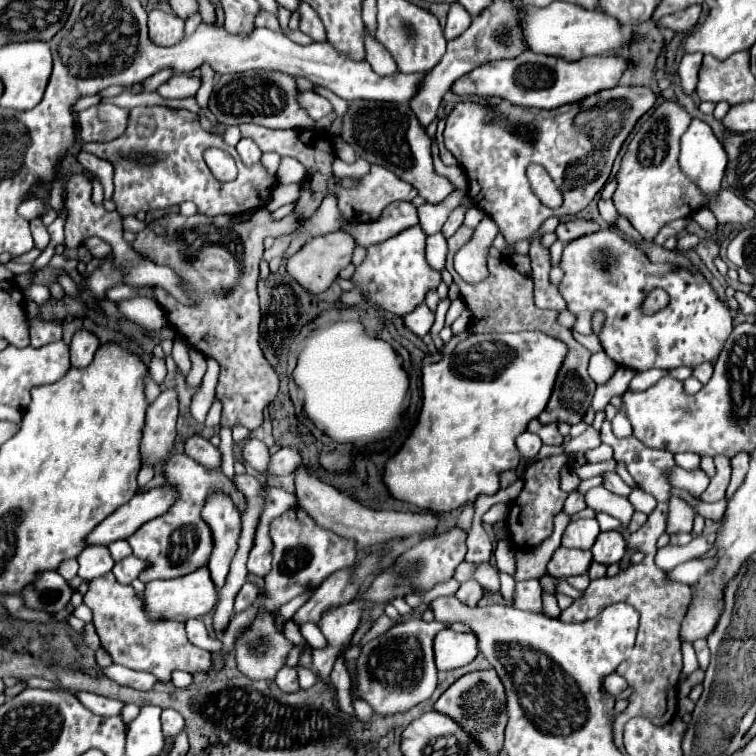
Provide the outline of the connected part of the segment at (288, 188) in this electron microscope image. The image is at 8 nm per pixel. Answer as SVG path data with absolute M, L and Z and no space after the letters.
M290 183L290 185L280 185L276 191L274 191L274 199L270 199L270 203L266 205L270 211L276 211L278 207L286 205L286 203L292 203L298 199L300 195L300 183Z

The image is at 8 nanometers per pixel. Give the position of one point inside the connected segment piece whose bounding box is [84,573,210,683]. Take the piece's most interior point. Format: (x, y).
(134, 640)

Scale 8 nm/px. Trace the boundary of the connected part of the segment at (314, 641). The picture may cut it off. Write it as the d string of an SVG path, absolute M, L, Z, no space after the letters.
M306 623L306 625L300 625L300 633L302 633L302 637L314 647L314 649L318 649L318 647L324 647L326 645L326 639L324 639L324 635L320 633L320 629L316 627L316 625L312 625L312 623Z

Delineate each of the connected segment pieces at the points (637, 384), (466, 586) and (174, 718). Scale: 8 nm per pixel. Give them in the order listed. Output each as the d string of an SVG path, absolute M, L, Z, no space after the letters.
M650 369L650 371L640 371L634 375L634 379L630 381L630 389L632 391L646 391L648 387L652 387L658 379L666 377L668 371L662 369Z
M468 579L468 581L462 583L460 589L458 589L458 599L460 599L462 603L470 605L470 607L476 607L476 603L480 601L482 595L484 595L484 589L482 589L480 583L474 581L474 579Z
M164 709L162 711L162 733L166 737L176 737L184 729L184 719L178 711L174 709Z

